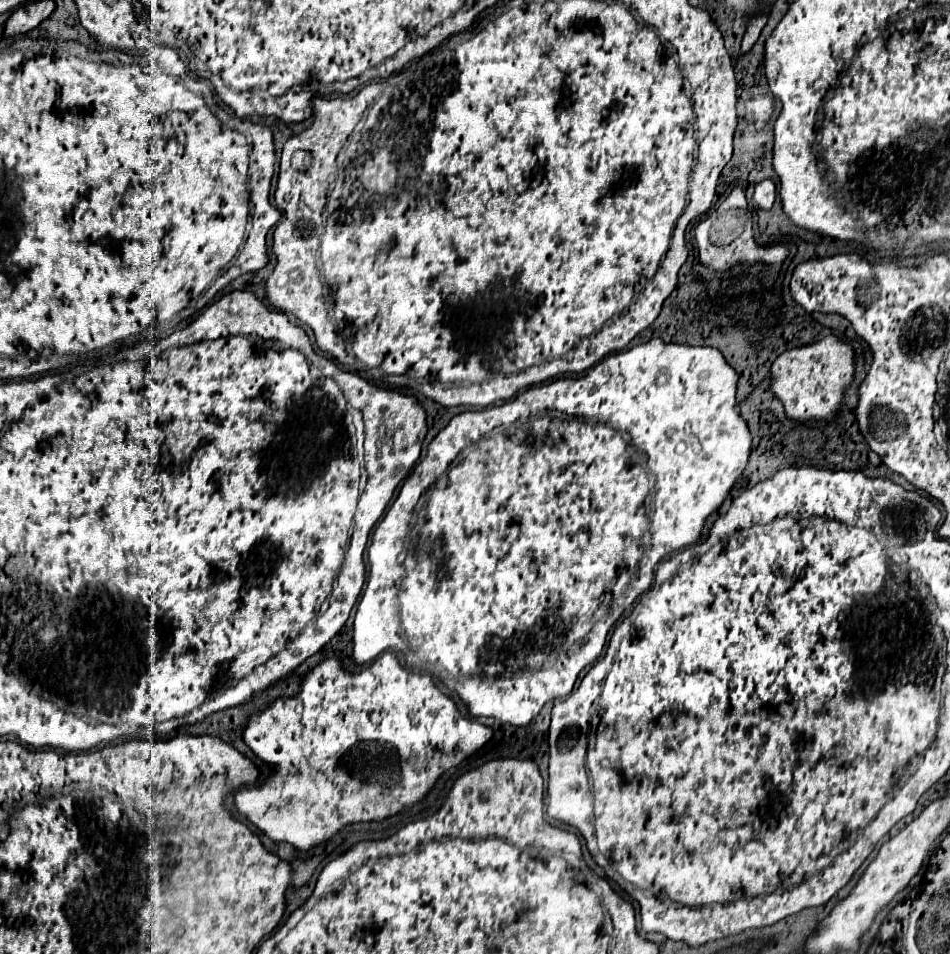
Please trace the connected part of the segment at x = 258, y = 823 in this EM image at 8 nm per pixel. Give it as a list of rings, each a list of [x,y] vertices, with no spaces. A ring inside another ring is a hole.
[[[387,651],[383,653],[381,657],[375,659],[375,663],[363,667],[363,671],[355,671],[355,673],[349,673],[345,667],[343,667],[343,661],[339,657],[329,657],[329,659],[323,659],[319,665],[315,665],[307,677],[301,681],[301,691],[293,697],[279,697],[275,699],[269,707],[253,713],[249,717],[249,721],[245,723],[243,727],[243,741],[253,749],[253,753],[271,765],[273,769],[273,775],[269,779],[265,779],[265,783],[257,785],[257,787],[245,787],[241,791],[235,793],[235,807],[237,811],[247,817],[255,827],[259,827],[269,839],[273,841],[285,841],[289,845],[293,845],[295,849],[299,851],[309,851],[313,847],[319,847],[327,841],[331,841],[343,827],[351,825],[351,823],[365,823],[365,821],[383,821],[383,819],[389,819],[395,813],[395,809],[399,809],[399,803],[403,805],[403,809],[423,801],[429,791],[435,787],[437,779],[449,771],[451,767],[459,765],[463,759],[467,759],[469,755],[473,755],[475,751],[479,751],[487,741],[493,739],[493,729],[487,727],[487,725],[481,725],[477,723],[475,719],[471,717],[465,717],[459,713],[455,701],[445,695],[441,689],[437,689],[437,685],[433,683],[431,675],[421,672],[408,671],[405,667],[399,663],[397,655],[393,651]],[[359,741],[373,741],[377,743],[379,747],[365,747],[365,745],[359,745]]]

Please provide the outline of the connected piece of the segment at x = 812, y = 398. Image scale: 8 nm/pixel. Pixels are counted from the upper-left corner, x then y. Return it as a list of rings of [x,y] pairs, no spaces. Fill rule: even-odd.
[[[829,335],[823,341],[781,353],[771,365],[771,391],[781,399],[785,413],[791,419],[833,421],[845,387],[853,381],[853,363],[853,347],[843,343],[839,337]]]

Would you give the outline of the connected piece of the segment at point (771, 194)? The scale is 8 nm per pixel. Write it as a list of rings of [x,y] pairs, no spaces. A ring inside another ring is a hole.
[[[765,179],[765,181],[761,181],[761,183],[755,187],[753,201],[755,201],[757,207],[761,207],[761,209],[771,209],[775,197],[777,197],[777,187],[775,187],[775,183],[773,183],[771,179]]]

